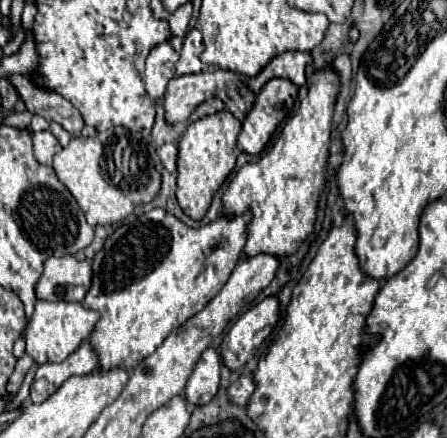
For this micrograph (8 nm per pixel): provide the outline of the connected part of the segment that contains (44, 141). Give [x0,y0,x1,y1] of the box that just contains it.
[34,131,62,165]

